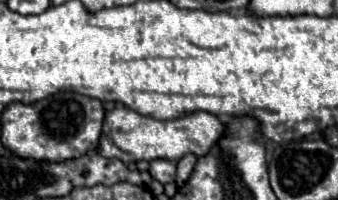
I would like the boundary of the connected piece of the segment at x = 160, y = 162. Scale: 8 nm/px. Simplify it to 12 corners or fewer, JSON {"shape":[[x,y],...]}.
{"shape":[[154,159],[150,175],[160,183],[172,183],[176,163],[170,159]]}

